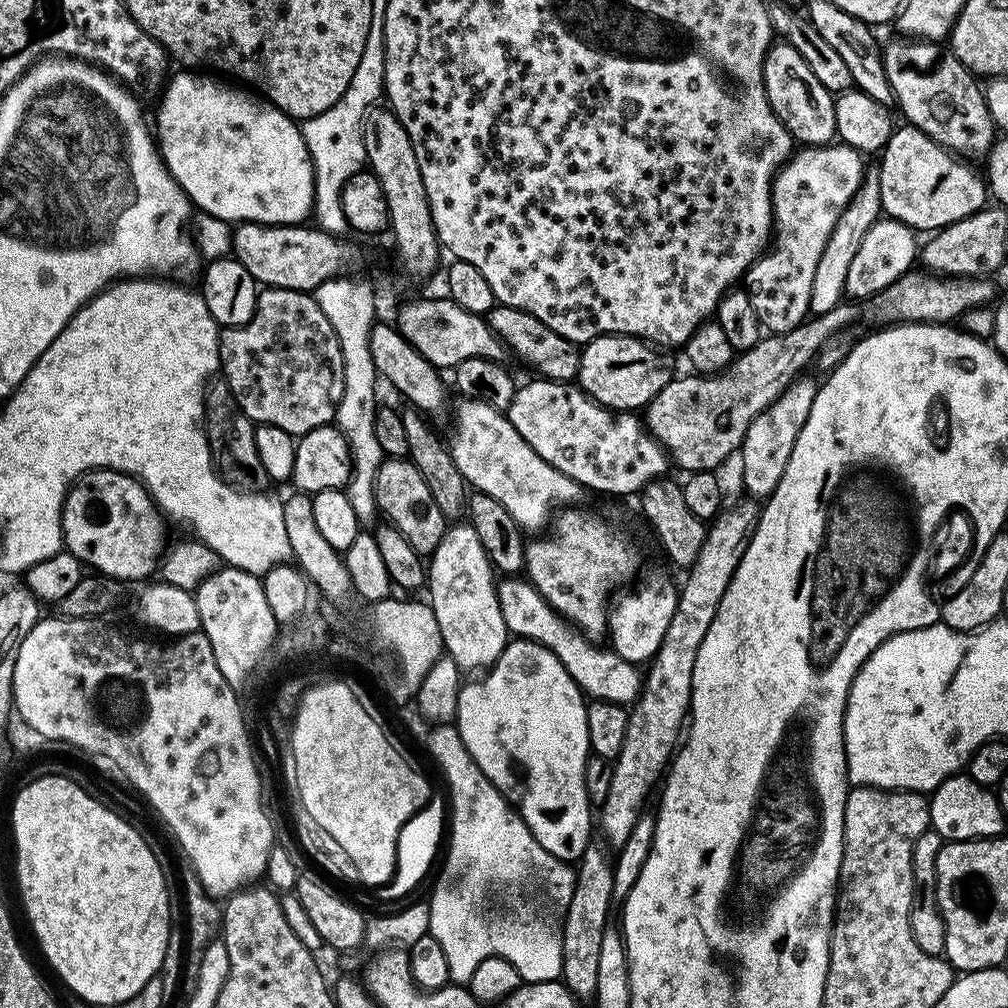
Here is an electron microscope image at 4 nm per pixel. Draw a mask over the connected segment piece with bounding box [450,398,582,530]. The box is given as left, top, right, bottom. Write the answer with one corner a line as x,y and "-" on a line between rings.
464,398
459,402
450,447
454,462
469,489
498,498
498,502
510,510
514,522
524,530
540,528
547,520
549,523
554,512
552,504
572,506
579,501
576,499
582,495
580,484
554,470
550,462
542,462
542,458
538,458
538,454
526,446
522,434
514,430
501,409
481,400

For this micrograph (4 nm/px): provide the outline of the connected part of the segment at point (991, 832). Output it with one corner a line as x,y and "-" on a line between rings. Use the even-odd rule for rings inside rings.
967,774
948,776
930,794
928,819
932,829
945,842
954,840
987,840
1005,831
1006,813
1000,809
997,793
991,787
974,782

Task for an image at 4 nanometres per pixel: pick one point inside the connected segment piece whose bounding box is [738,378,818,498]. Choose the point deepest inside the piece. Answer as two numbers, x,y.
764,452

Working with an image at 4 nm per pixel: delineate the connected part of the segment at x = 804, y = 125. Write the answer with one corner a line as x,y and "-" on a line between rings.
776,42
768,49
764,59
764,89
774,114
797,143
805,147
824,145
837,137
834,122
836,101
833,93
828,92
826,86
818,82
818,78
814,78
814,70
806,66
802,54
798,54
794,46

